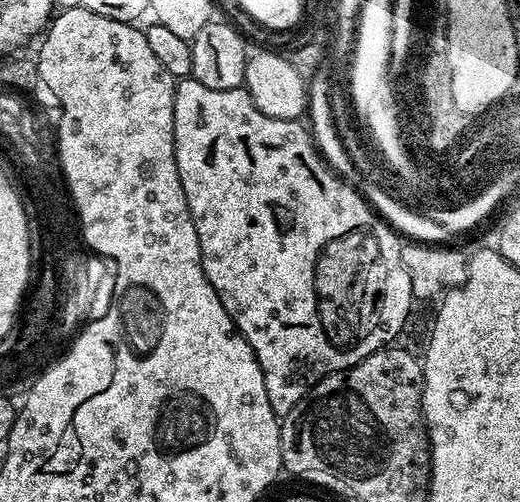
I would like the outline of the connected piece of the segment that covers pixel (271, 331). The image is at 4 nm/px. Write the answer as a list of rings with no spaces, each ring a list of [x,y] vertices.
[[[190,76],[176,80],[175,83],[173,131],[177,175],[181,179],[189,215],[193,219],[193,227],[197,231],[197,239],[203,252],[203,270],[211,286],[218,291],[225,311],[231,316],[231,322],[254,351],[265,379],[265,395],[269,395],[269,407],[273,407],[275,414],[288,413],[302,397],[307,396],[307,390],[322,377],[350,369],[358,361],[364,361],[373,351],[390,346],[394,342],[391,340],[402,331],[413,304],[409,271],[405,271],[403,266],[401,237],[364,200],[359,189],[350,189],[351,185],[323,160],[322,154],[315,147],[308,126],[302,120],[286,121],[267,117],[255,106],[246,88],[214,89],[205,87],[205,83]]]

